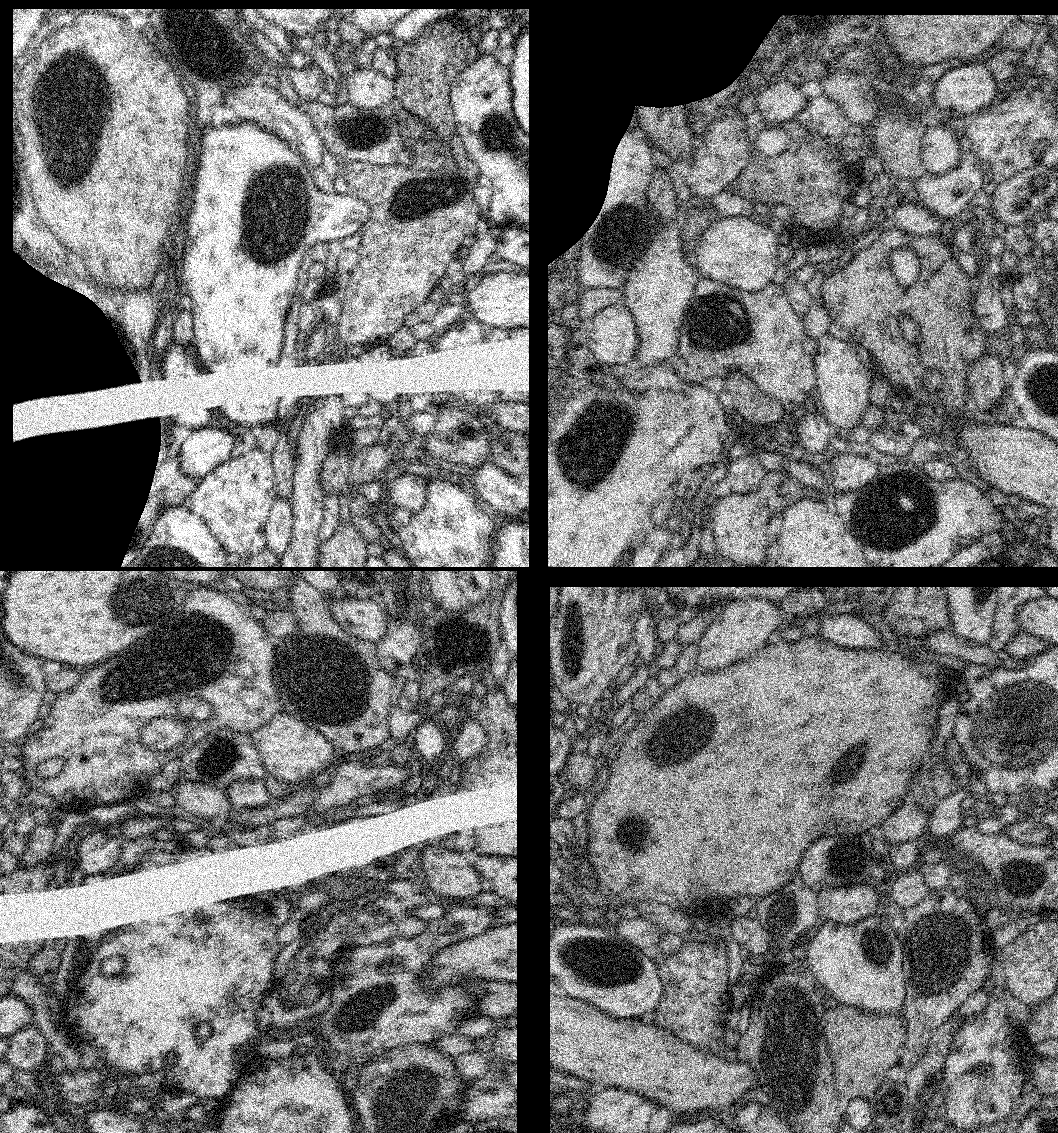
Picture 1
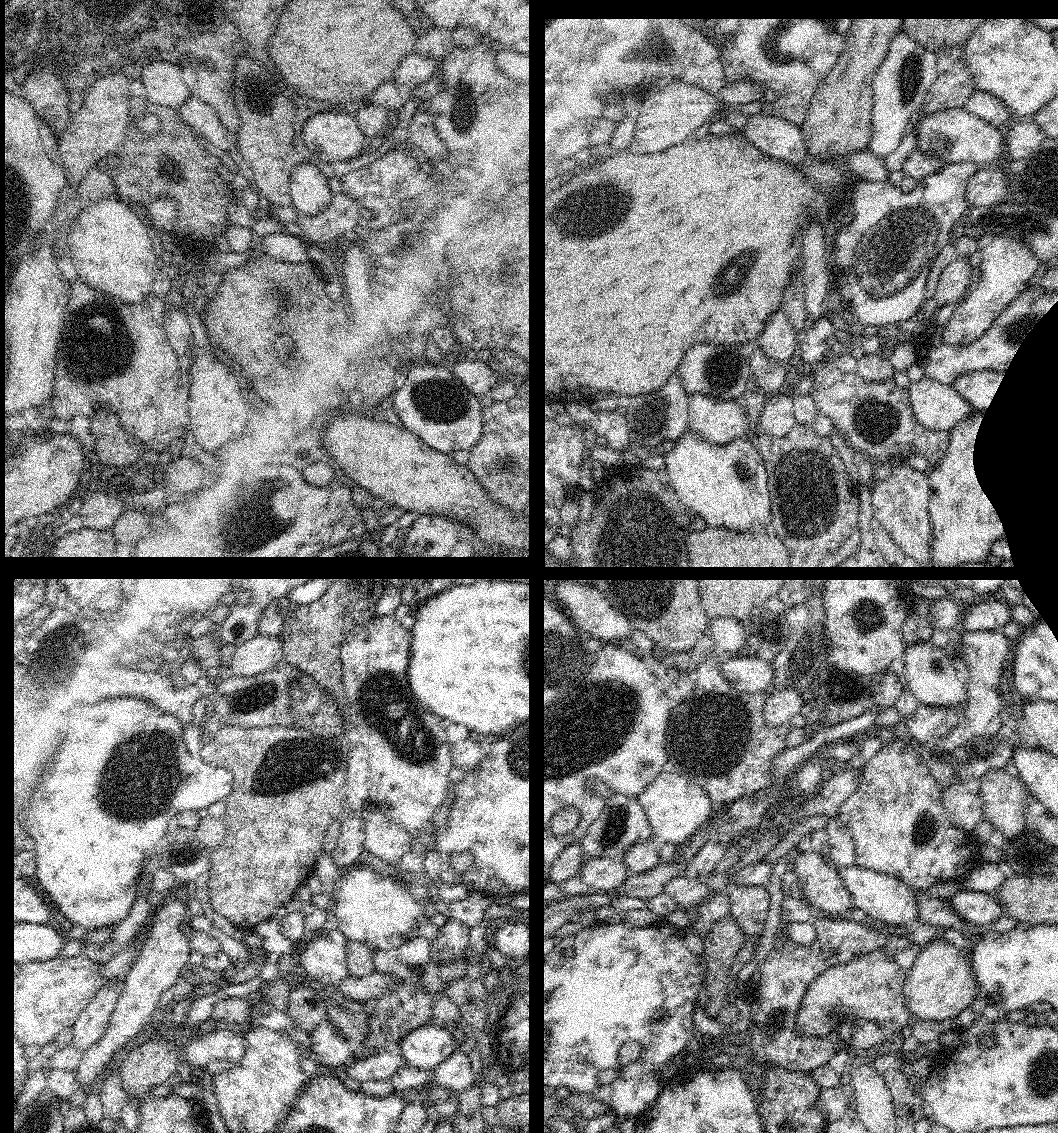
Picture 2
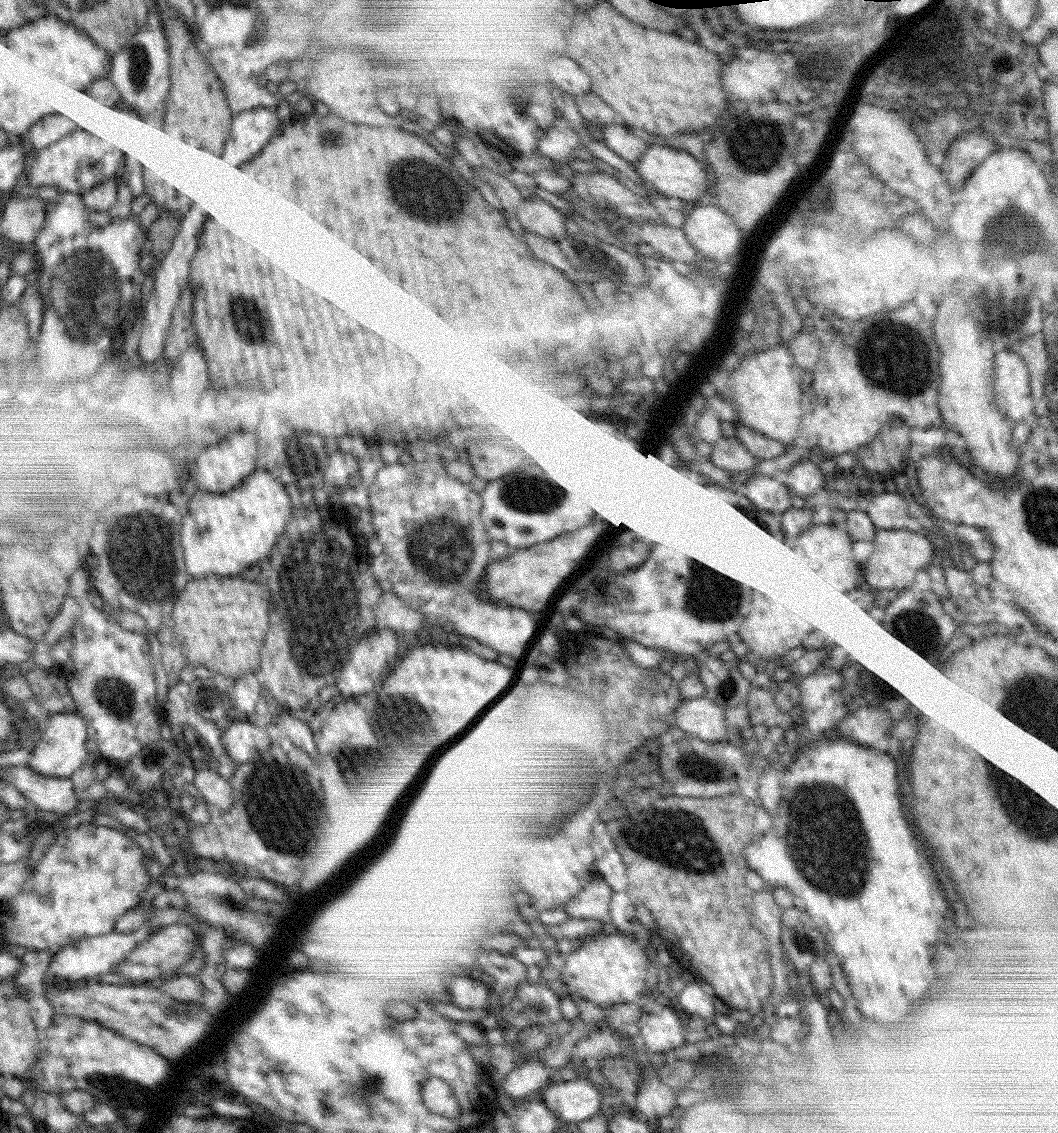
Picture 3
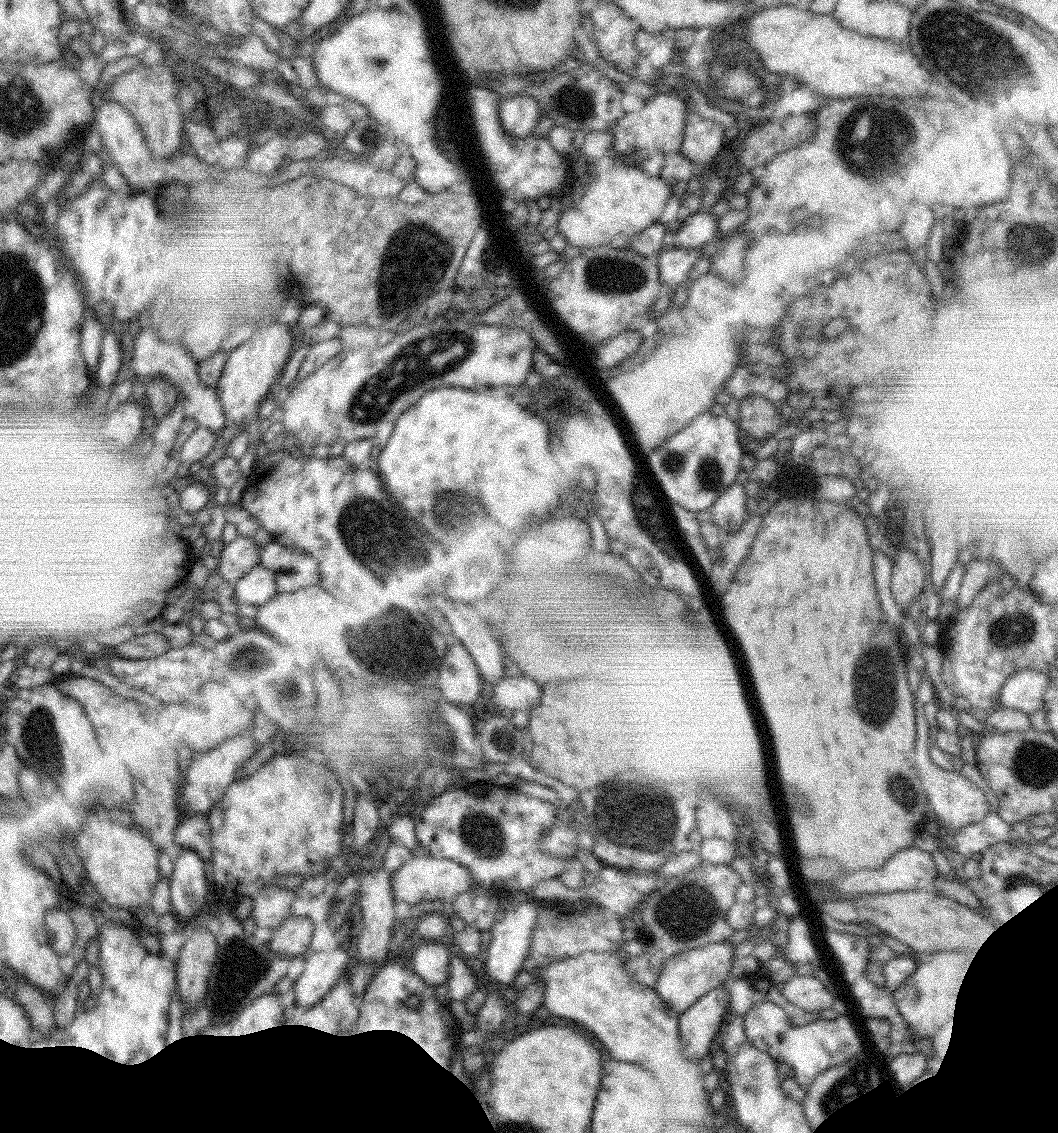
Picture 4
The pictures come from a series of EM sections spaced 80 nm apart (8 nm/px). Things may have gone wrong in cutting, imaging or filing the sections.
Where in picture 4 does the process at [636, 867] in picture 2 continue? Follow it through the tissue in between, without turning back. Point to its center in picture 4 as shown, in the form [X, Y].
[255, 588]

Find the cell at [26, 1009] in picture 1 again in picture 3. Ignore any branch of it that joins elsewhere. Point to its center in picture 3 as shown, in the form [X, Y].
[573, 1102]

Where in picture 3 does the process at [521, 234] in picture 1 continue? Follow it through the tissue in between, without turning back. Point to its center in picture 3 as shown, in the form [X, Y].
[591, 905]

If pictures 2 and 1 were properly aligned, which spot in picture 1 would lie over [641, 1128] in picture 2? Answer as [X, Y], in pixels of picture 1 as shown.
[218, 1110]

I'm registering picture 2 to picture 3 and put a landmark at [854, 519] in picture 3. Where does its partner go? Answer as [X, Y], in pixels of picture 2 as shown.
[132, 517]

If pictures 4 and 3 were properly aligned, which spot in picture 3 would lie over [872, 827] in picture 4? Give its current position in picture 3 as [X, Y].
[285, 179]

